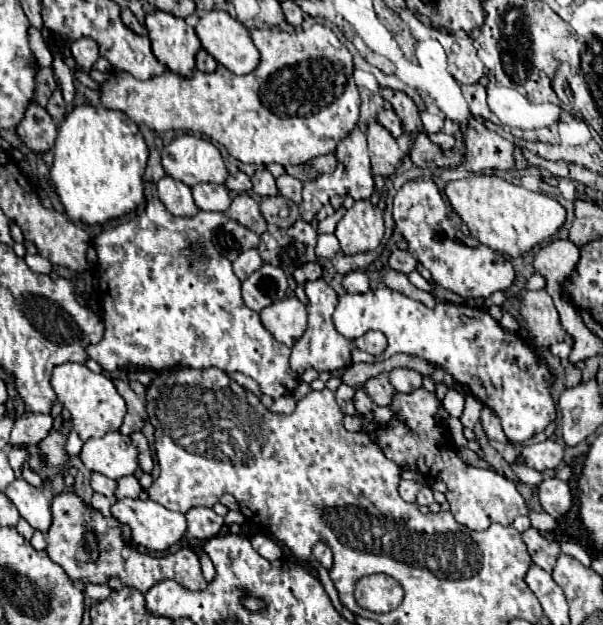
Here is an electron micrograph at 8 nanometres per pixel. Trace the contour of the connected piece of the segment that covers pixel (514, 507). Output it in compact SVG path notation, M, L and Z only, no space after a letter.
M425 387L413 389L411 393L395 393L389 405L393 409L393 417L387 425L377 429L377 445L385 453L387 459L399 465L399 469L411 469L423 476L441 479L447 485L447 501L451 505L451 513L455 521L469 529L483 531L493 523L511 525L517 515L527 515L529 509L525 499L515 487L515 481L507 479L505 475L493 469L477 469L465 465L453 447L437 445L437 443L451 443L447 431L435 419L441 401L435 393L427 391Z

